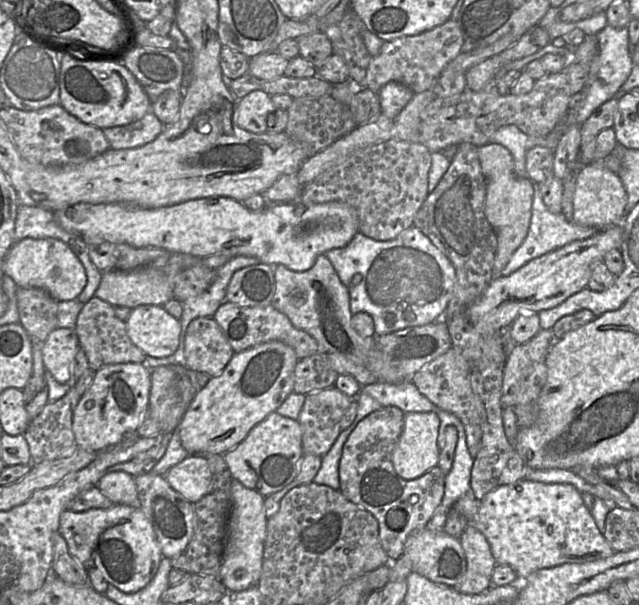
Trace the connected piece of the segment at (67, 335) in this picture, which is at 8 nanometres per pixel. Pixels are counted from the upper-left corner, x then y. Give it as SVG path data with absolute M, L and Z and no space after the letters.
M56 328L43 342L43 364L57 382L74 384L72 365L78 348L77 334L70 328Z

